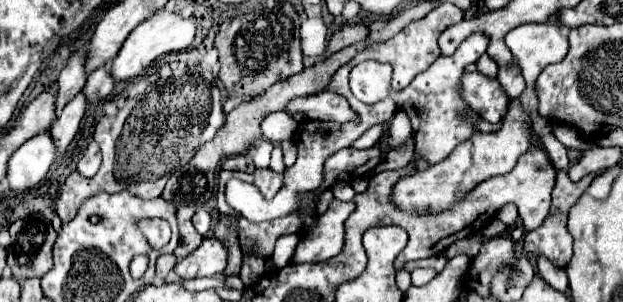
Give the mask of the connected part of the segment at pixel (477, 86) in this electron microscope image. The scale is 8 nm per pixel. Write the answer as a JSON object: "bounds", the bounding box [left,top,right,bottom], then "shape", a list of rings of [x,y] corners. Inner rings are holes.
{"bounds":[461,72,509,124],"shape":[[[473,72],[473,74],[463,74],[461,82],[463,82],[461,84],[463,100],[473,110],[477,110],[487,122],[493,122],[493,124],[501,122],[509,106],[509,96],[501,88],[499,80]]]}

